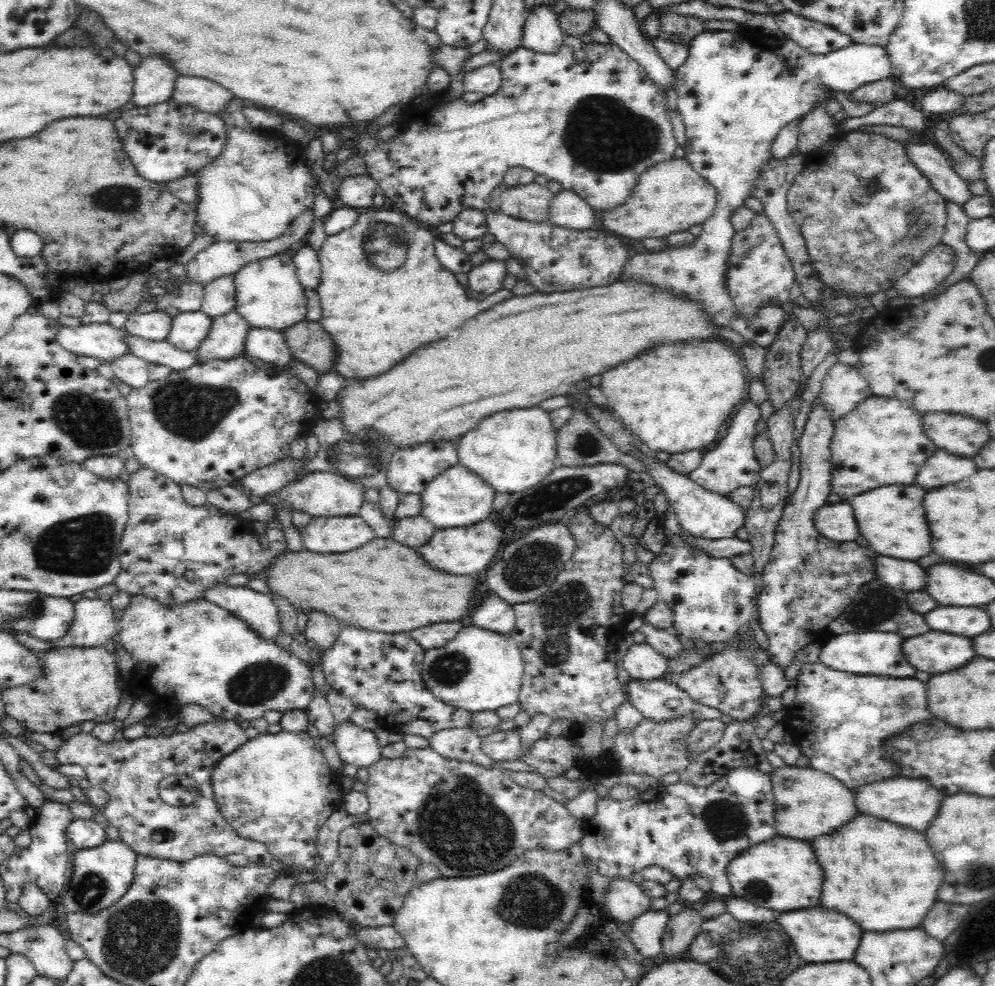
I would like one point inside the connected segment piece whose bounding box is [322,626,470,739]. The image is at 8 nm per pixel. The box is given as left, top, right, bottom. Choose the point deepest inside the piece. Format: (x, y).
(380, 672)

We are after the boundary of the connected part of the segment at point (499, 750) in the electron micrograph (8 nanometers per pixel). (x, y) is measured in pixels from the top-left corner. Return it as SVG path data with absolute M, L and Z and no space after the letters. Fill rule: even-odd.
M516 729L493 732L482 737L480 742L480 749L492 761L517 760L521 756L520 752L522 752L520 746L520 733Z

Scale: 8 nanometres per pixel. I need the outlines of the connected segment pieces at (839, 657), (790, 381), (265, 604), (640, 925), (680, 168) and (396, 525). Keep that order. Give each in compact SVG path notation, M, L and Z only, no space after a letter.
M848 632L833 635L821 645L818 662L832 670L855 675L912 678L916 670L910 664L906 664L900 652L902 640L902 636L896 636L892 632Z
M787 317L782 325L776 340L767 347L765 361L763 364L762 381L769 394L769 400L774 409L782 408L790 398L798 392L798 378L800 378L800 350L806 342L808 331L804 325L795 317Z
M226 583L215 584L205 592L205 599L212 604L217 604L232 616L242 620L258 637L270 642L276 643L277 636L282 634L282 624L278 620L278 610L272 602L270 596L264 596L258 591L254 591L246 586L228 587Z
M665 909L646 910L632 920L629 927L622 932L628 936L640 956L654 957L661 952L662 937L670 916Z
M684 157L669 159L648 167L630 188L630 196L618 206L598 213L598 224L626 238L662 238L687 231L713 215L717 205L716 189L690 167Z
M410 516L392 521L392 538L410 548L418 548L430 541L435 527L422 516Z

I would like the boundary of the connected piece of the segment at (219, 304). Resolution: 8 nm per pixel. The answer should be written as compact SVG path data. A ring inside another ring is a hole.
M224 276L203 286L203 300L200 310L210 318L234 311L234 278Z

